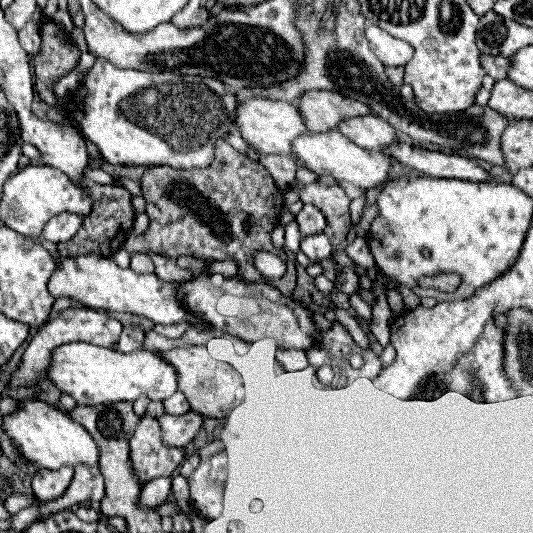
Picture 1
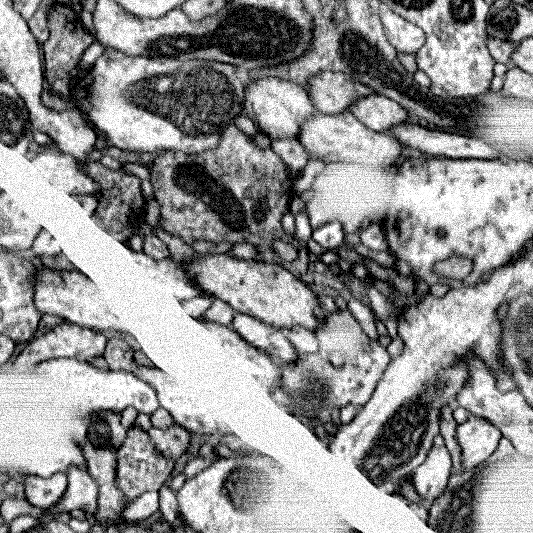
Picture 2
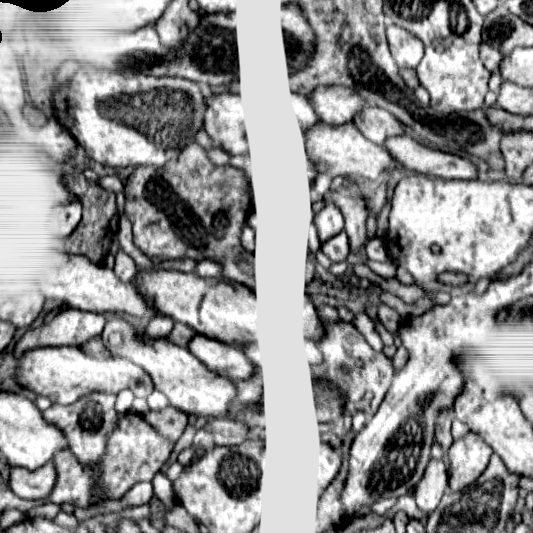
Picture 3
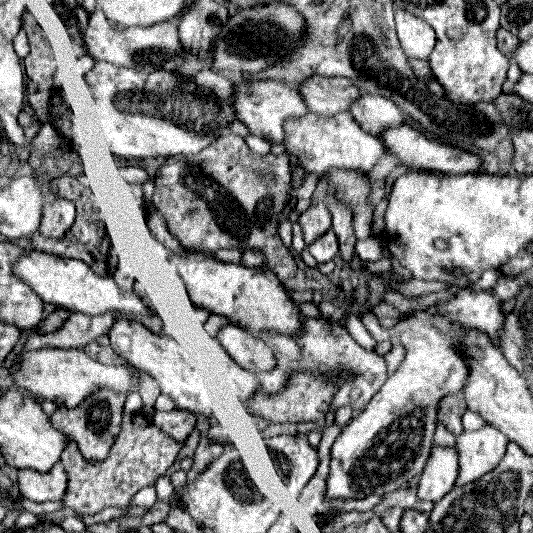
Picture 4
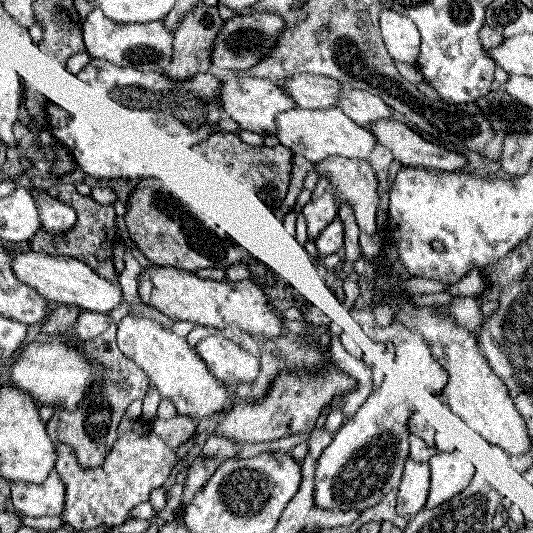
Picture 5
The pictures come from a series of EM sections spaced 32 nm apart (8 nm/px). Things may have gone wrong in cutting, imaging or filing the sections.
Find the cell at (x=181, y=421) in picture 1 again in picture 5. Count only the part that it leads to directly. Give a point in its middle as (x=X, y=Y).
(x=178, y=431)

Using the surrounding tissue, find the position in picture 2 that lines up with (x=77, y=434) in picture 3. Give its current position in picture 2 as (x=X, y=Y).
(x=86, y=443)

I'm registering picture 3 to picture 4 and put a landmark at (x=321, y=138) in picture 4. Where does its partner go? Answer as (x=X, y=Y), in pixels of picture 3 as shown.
(x=328, y=144)

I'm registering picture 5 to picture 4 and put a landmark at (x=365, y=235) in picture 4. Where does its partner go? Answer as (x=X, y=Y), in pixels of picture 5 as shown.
(x=368, y=227)

